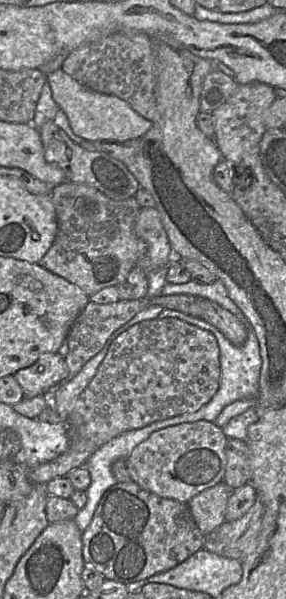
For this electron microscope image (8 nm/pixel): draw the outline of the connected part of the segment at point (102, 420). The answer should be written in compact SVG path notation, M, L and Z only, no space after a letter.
M172 317L145 320L131 326L112 341L96 374L69 414L66 420L69 425L67 450L49 462L25 467L28 480L34 486L45 486L52 479L66 477L75 468L84 467L97 449L126 431L197 411L216 393L220 373L219 347L211 332Z

